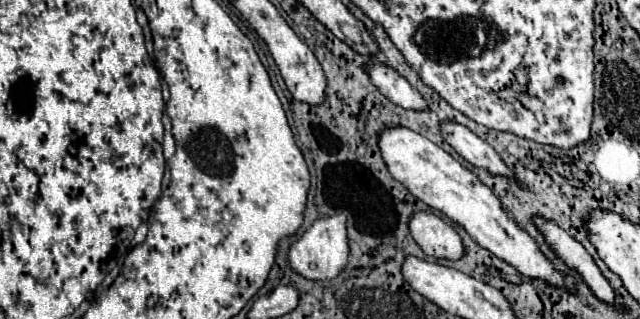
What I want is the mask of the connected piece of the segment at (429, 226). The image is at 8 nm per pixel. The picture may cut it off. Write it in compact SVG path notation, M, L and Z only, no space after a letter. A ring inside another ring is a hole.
M415 211L409 219L409 231L425 255L459 259L465 253L461 237L435 213Z

